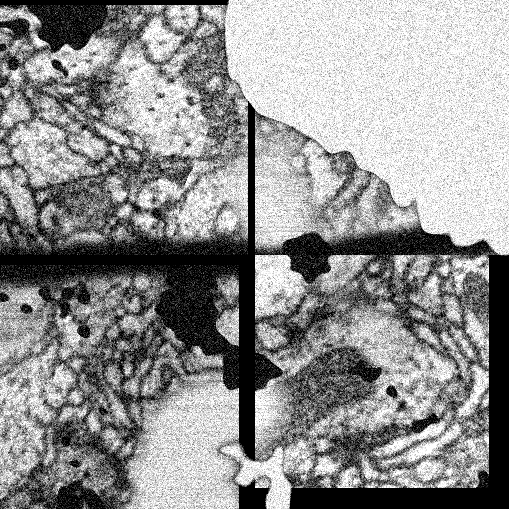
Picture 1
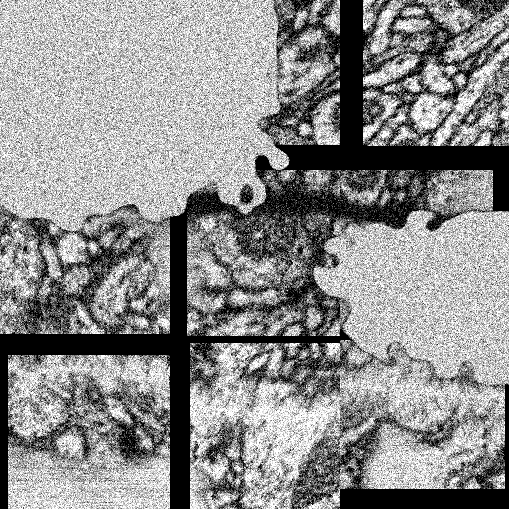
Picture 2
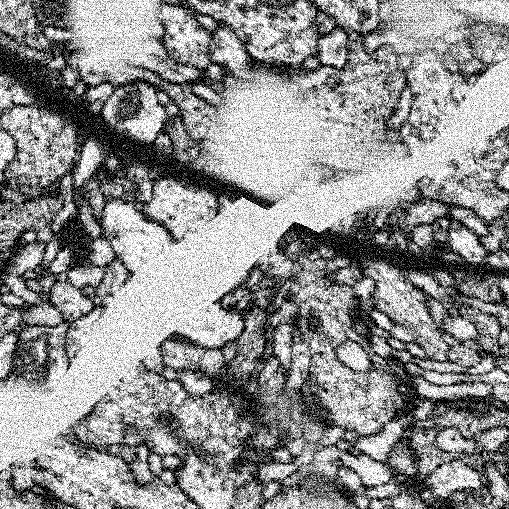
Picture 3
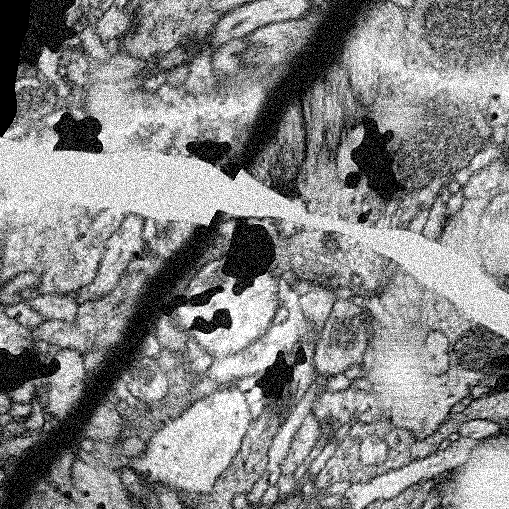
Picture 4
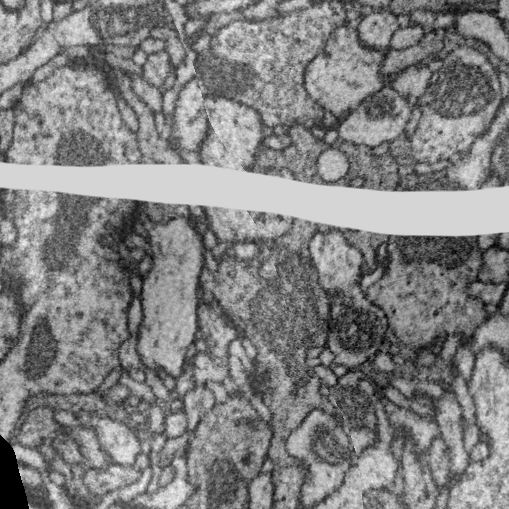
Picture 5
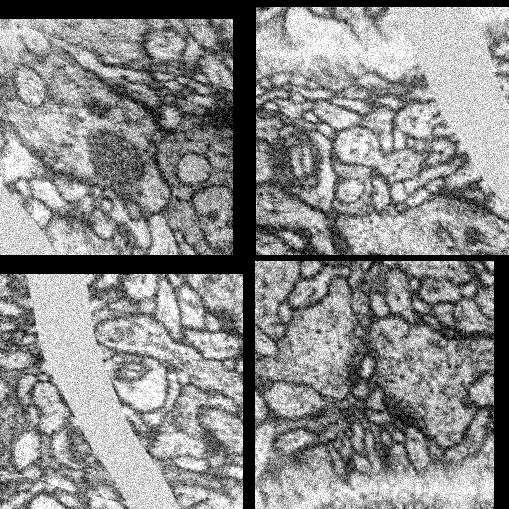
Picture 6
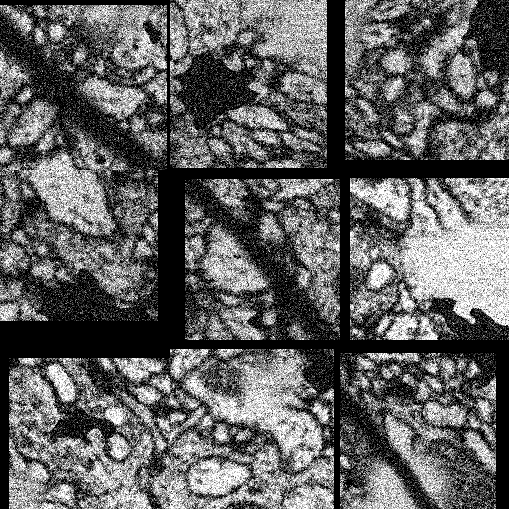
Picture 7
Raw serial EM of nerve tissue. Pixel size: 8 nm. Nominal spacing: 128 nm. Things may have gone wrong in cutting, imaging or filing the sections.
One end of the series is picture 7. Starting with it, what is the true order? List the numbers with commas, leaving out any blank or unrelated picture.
7, 4, 6, 3, 2, 1, 5

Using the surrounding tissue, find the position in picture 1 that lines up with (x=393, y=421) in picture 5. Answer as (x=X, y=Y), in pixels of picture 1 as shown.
(x=64, y=165)

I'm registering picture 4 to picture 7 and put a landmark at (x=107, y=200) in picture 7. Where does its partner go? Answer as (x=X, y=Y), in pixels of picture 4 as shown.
(x=194, y=425)

